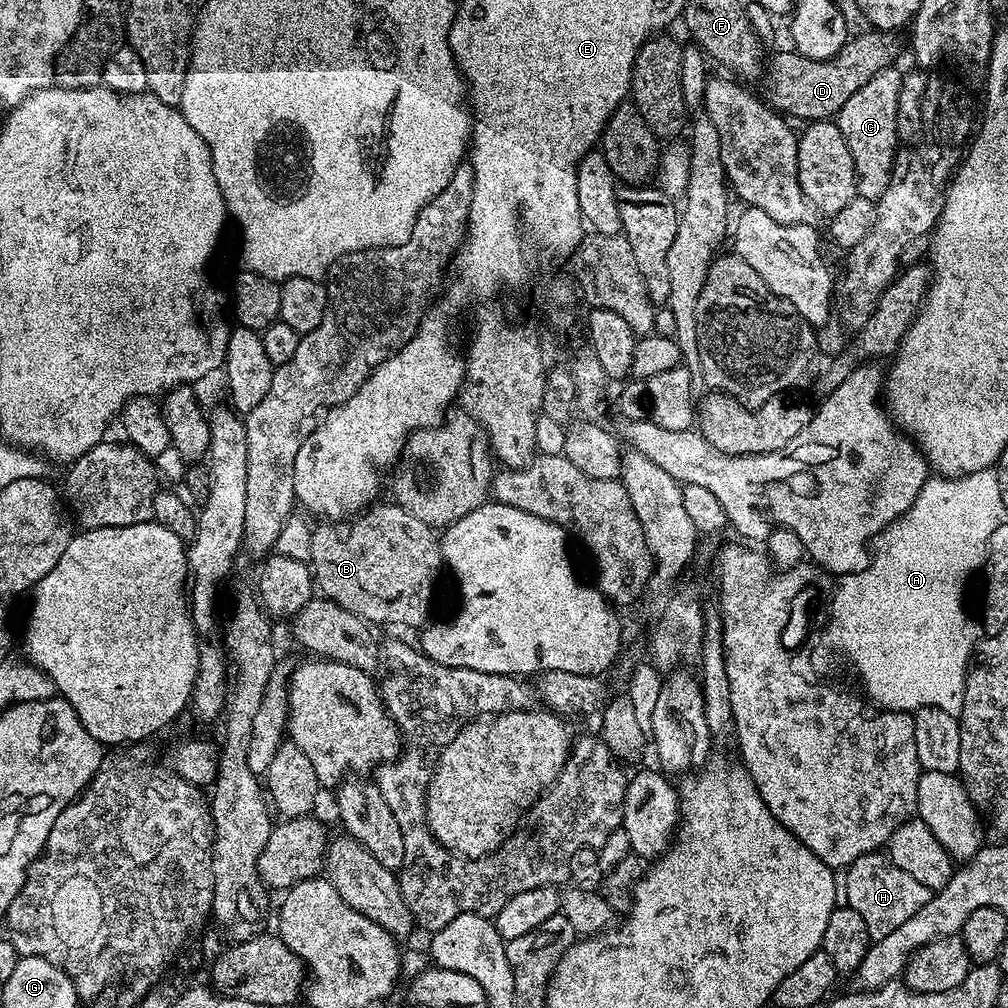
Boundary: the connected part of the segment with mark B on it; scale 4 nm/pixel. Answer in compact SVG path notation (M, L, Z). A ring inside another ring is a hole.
M376 502L347 522L320 522L312 528L310 567L314 584L327 599L369 625L405 624L420 630L429 623L432 591L445 567L437 533L395 502Z

